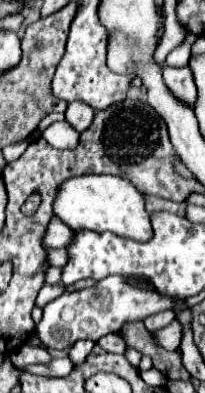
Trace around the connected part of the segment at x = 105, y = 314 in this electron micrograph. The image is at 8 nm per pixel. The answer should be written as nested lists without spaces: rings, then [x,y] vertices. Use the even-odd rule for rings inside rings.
[[[108,276],[96,284],[98,286],[84,288],[84,290],[78,290],[72,294],[62,294],[60,298],[52,300],[44,308],[44,318],[36,326],[34,332],[46,348],[64,350],[82,338],[90,338],[90,340],[98,342],[102,336],[106,336],[110,332],[118,332],[128,322],[144,320],[152,314],[158,314],[164,310],[174,310],[174,306],[176,306],[176,302],[172,302],[172,298],[164,298],[162,294],[156,294],[154,290],[148,290],[148,288],[132,286],[122,276]]]

